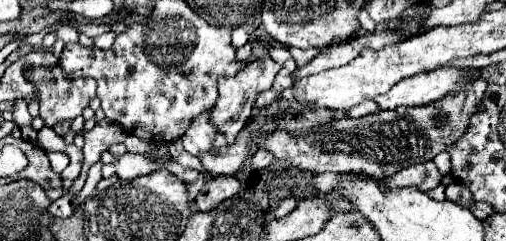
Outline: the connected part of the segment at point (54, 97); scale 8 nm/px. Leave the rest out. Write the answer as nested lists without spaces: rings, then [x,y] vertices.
[[[57,65],[49,67],[27,67],[23,69],[25,77],[35,85],[37,95],[39,95],[39,115],[45,121],[45,125],[53,127],[59,121],[65,119],[75,119],[82,115],[83,109],[89,105],[91,99],[96,97],[97,84],[94,79],[81,77],[81,79],[69,79]]]

